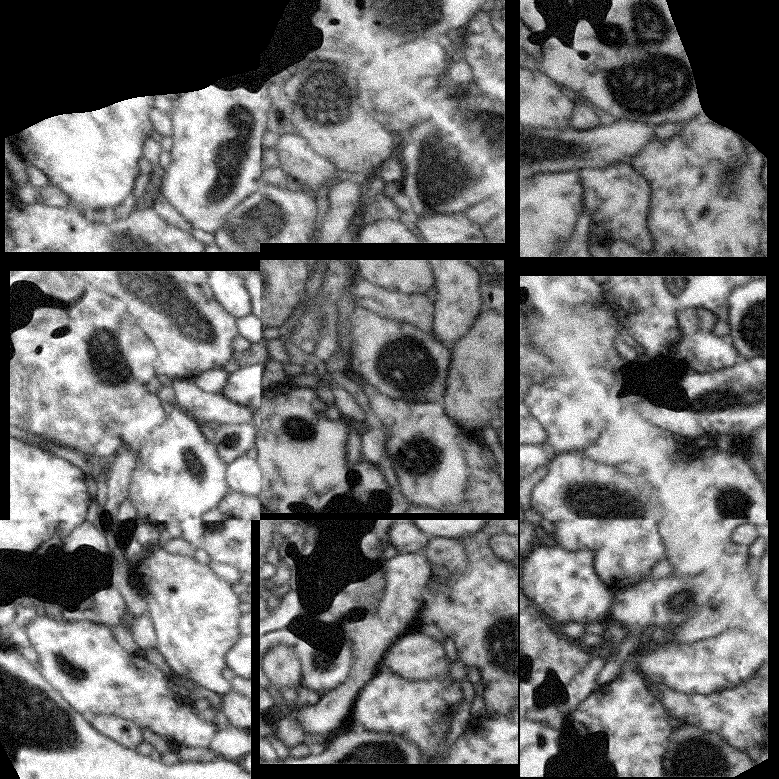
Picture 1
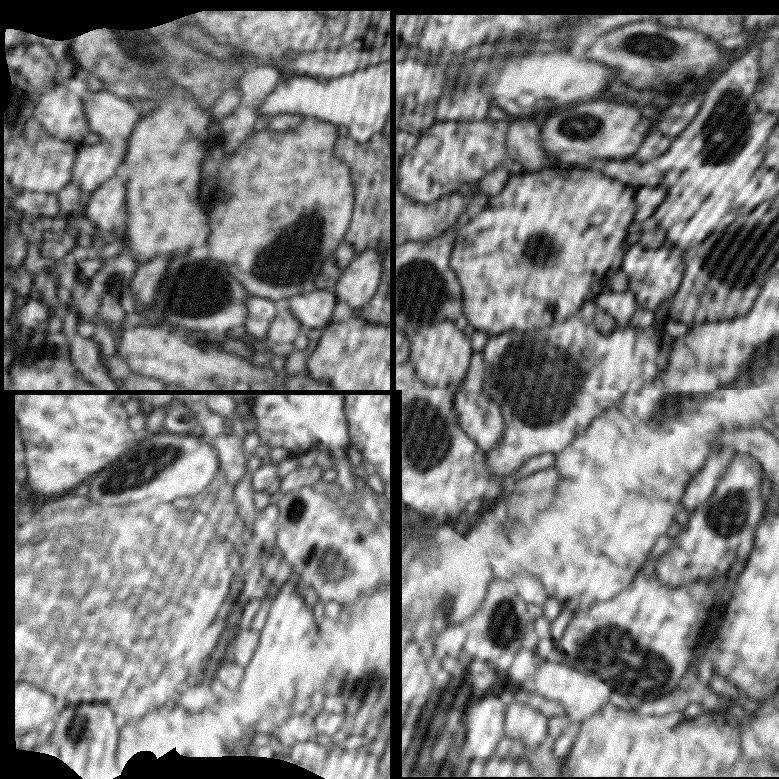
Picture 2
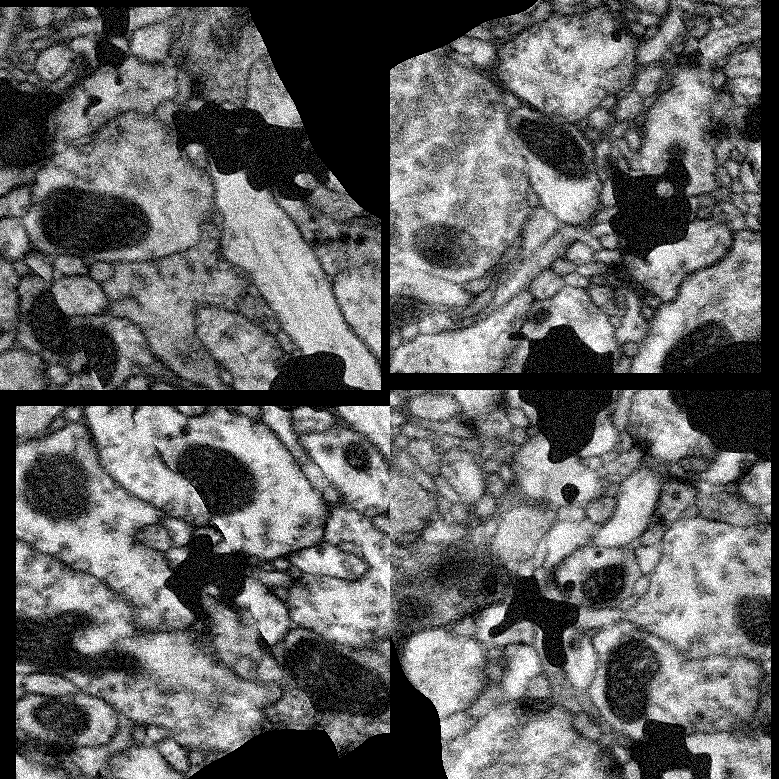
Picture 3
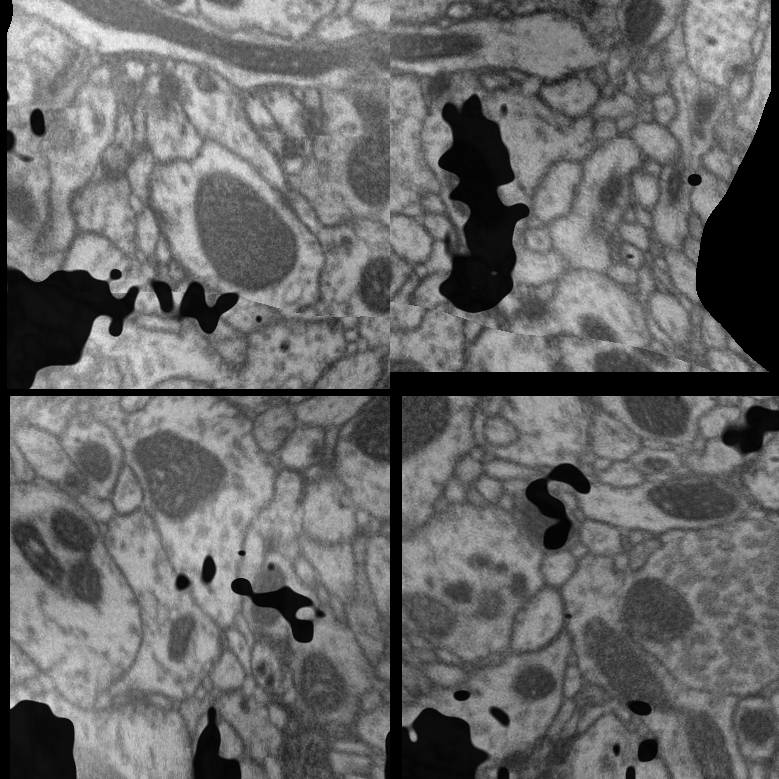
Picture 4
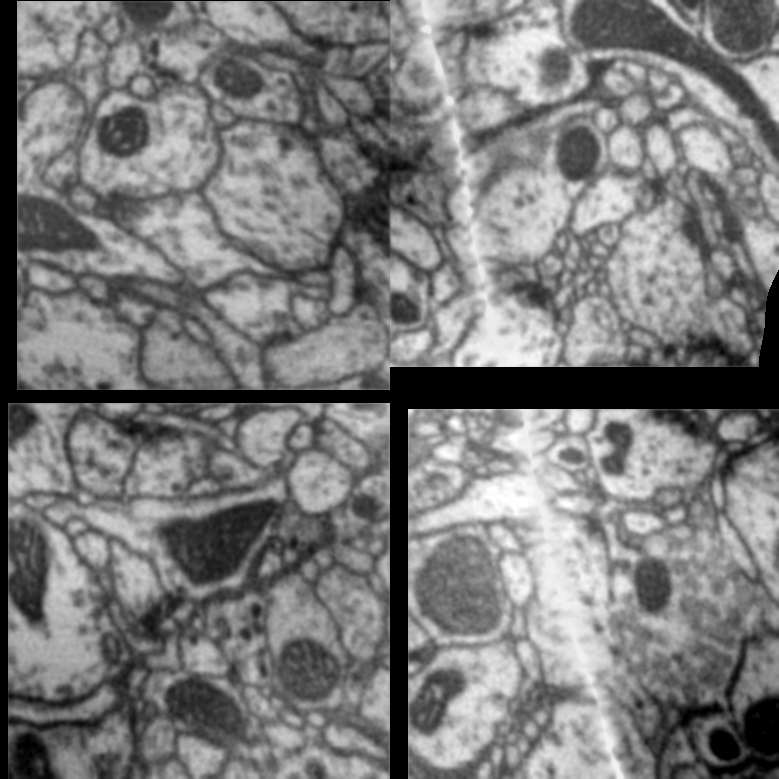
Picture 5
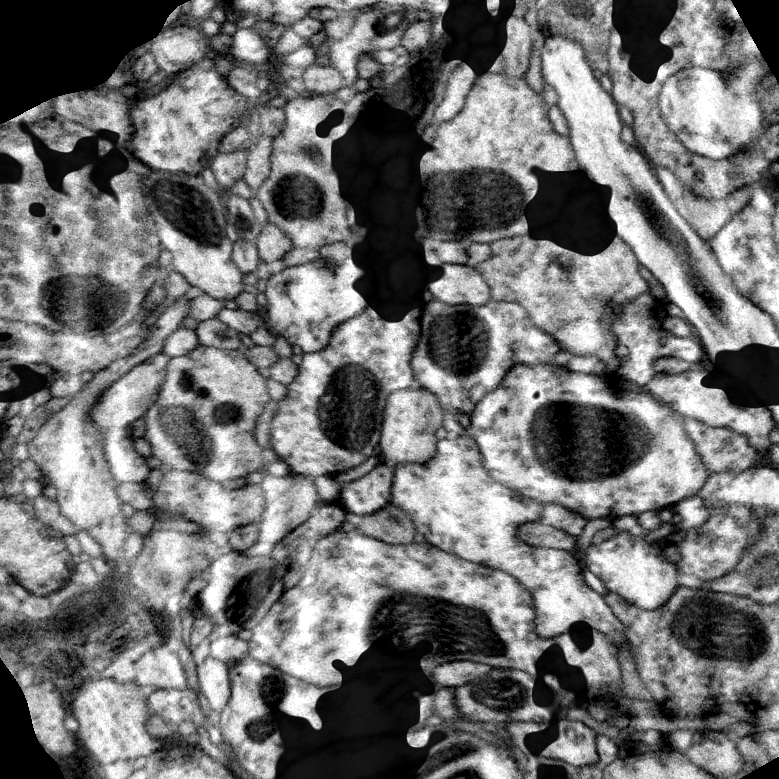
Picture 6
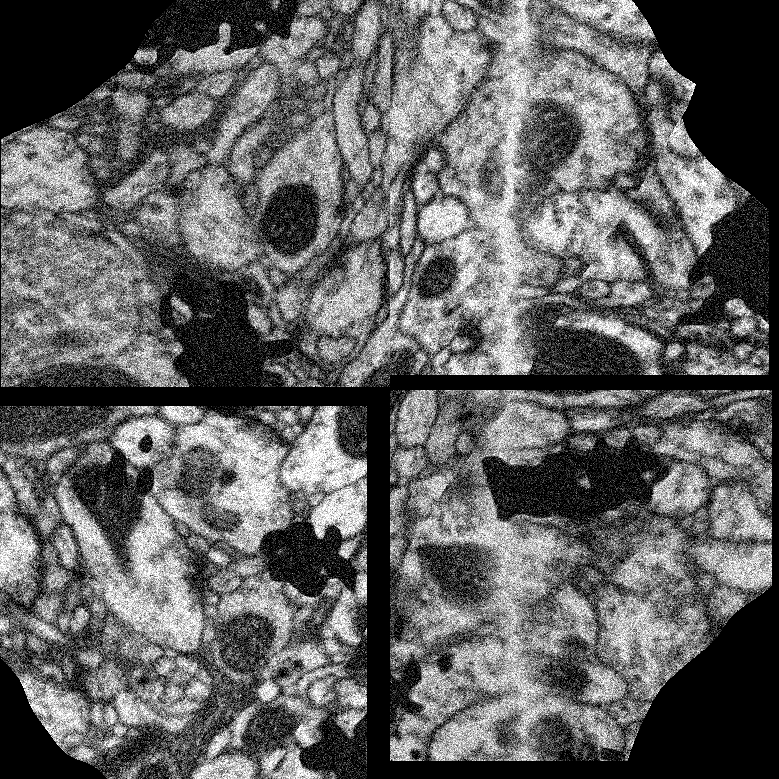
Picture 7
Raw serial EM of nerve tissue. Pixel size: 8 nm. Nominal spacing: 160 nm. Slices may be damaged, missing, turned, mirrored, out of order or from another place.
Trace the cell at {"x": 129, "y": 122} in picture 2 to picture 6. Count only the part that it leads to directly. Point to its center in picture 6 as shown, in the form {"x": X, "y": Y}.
{"x": 512, "y": 37}

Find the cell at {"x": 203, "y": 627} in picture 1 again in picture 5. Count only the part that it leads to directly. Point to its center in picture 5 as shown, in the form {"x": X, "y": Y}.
{"x": 657, "y": 274}

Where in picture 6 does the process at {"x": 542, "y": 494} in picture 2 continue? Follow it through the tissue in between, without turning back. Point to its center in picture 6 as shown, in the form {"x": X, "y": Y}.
{"x": 391, "y": 525}

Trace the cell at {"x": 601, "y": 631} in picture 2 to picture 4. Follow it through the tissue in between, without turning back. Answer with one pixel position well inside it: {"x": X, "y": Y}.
{"x": 177, "y": 644}

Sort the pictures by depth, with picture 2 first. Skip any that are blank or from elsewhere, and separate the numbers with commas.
2, 3, 6, 4, 7, 1, 5

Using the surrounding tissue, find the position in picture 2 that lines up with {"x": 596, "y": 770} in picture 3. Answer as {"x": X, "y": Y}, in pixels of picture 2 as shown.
{"x": 700, "y": 736}

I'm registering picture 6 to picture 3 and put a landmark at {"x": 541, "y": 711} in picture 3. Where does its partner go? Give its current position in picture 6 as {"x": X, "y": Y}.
{"x": 188, "y": 747}

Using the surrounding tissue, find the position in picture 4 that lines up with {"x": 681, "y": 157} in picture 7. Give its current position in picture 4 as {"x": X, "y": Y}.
{"x": 290, "y": 1}

